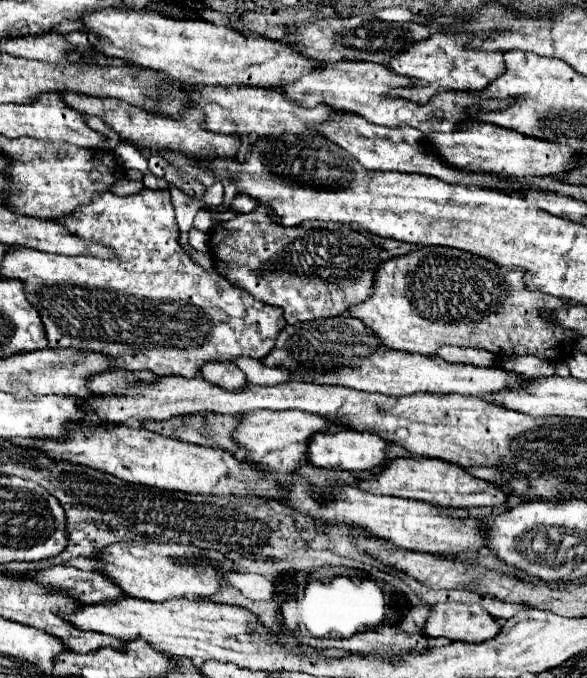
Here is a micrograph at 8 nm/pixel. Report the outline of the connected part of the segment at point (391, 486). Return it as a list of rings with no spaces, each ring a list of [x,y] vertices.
[[[395,458],[391,460],[383,470],[371,474],[371,478],[361,480],[359,488],[371,494],[389,494],[399,498],[413,498],[423,500],[435,506],[447,506],[447,508],[487,508],[487,506],[503,506],[505,494],[499,492],[499,488],[491,486],[485,480],[473,478],[457,464],[447,464],[445,460],[435,458]]]

